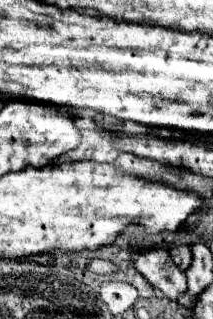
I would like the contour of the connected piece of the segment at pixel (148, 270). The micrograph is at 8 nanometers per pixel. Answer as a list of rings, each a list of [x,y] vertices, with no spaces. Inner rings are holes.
[[[151,247],[151,249],[131,249],[131,259],[135,263],[135,269],[159,291],[163,291],[165,297],[177,301],[185,291],[185,273],[171,261],[167,249]]]

